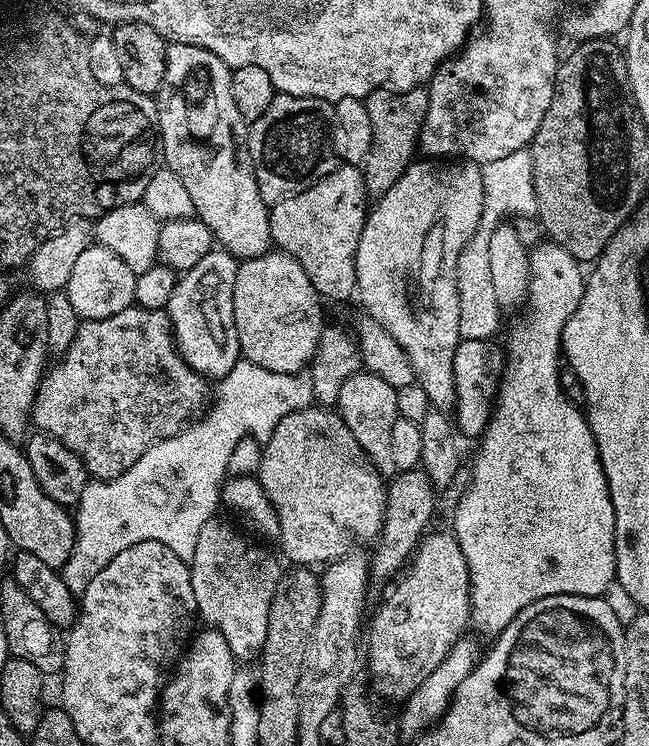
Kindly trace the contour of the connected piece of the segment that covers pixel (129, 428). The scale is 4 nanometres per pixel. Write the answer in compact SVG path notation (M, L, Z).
M133 306L122 310L118 314L110 314L110 318L84 320L80 325L80 329L74 334L74 342L70 342L70 346L57 360L60 361L56 365L53 363L44 372L36 387L36 400L32 403L30 424L37 433L51 436L53 440L61 440L70 451L77 452L84 459L89 477L97 480L113 480L118 478L118 474L130 470L130 466L134 466L134 462L138 462L138 458L142 458L142 454L146 454L146 450L150 450L150 446L154 446L171 436L177 436L178 433L184 431L189 424L193 423L205 411L210 400L209 381L200 373L195 372L181 358L180 351L176 349L176 338L172 335L172 323L168 320L168 313L158 308Z

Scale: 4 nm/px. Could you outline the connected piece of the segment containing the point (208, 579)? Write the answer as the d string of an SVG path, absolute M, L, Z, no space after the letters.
M213 518L198 530L198 546L190 561L192 585L196 599L195 611L224 636L233 656L244 662L259 657L266 642L266 626L270 618L270 602L276 582L282 575L272 560L264 560L264 552L252 540L247 540L236 528L221 518Z

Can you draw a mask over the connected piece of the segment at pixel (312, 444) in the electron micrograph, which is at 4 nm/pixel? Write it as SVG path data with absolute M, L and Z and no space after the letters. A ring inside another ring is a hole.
M313 406L311 408L303 408L297 412L291 412L282 417L278 422L278 426L271 428L267 436L268 441L264 444L264 453L260 456L258 479L260 485L264 488L264 493L271 500L272 507L276 510L278 526L280 527L278 533L280 548L292 559L291 563L296 566L317 566L316 564L324 566L331 561L340 559L342 556L349 555L353 551L352 543L355 540L360 544L371 545L376 537L380 535L382 522L384 521L384 512L388 509L386 480L382 473L372 465L372 459L362 450L362 446L358 446L358 441L354 438L350 426L346 426L346 422L340 417L339 411L333 410L328 406Z

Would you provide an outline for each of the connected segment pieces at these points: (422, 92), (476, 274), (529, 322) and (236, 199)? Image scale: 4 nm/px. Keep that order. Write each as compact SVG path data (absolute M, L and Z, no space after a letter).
M385 86L375 88L369 96L364 97L363 102L372 131L372 145L362 161L364 184L368 188L369 197L379 198L402 178L417 155L420 132L424 129L428 109L428 90L424 86L403 90Z
M528 148L514 150L514 154L506 154L506 158L498 158L498 162L490 162L483 165L482 186L485 187L485 199L483 200L483 213L477 231L473 234L472 240L462 250L457 264L457 288L460 299L461 317L458 326L460 327L461 340L490 340L497 334L500 328L500 315L502 309L494 298L494 282L490 278L490 254L489 240L494 230L505 218L516 218L512 216L536 216L536 191L534 190L534 166L532 165L532 154Z
M543 242L530 252L532 262L532 281L528 287L526 297L526 309L528 313L524 321L512 332L512 337L506 343L506 357L504 372L500 379L500 389L496 392L496 403L492 410L492 417L486 426L484 435L479 437L480 449L476 452L476 461L472 464L472 481L461 498L456 514L452 518L451 531L456 537L458 546L462 546L462 554L468 563L470 574L470 598L472 599L471 627L480 632L489 632L492 638L500 635L506 626L510 626L512 619L526 606L530 606L535 600L541 600L547 596L599 596L605 595L611 584L616 580L616 535L614 526L614 502L610 498L610 490L606 482L604 467L598 454L598 446L594 434L588 425L588 417L582 411L581 405L570 400L560 380L560 364L562 368L562 349L560 339L566 322L578 310L578 302L582 302L582 294L586 283L585 273L580 273L581 261L576 260L562 246L551 242Z
M173 43L168 49L166 74L155 101L158 144L162 149L163 163L182 178L182 186L186 186L190 202L194 202L195 215L212 231L215 243L240 260L258 258L269 251L273 247L268 217L270 208L264 203L262 194L258 194L252 159L248 156L246 122L242 114L238 114L238 106L234 106L232 69L218 58L218 54L210 54L210 50Z

